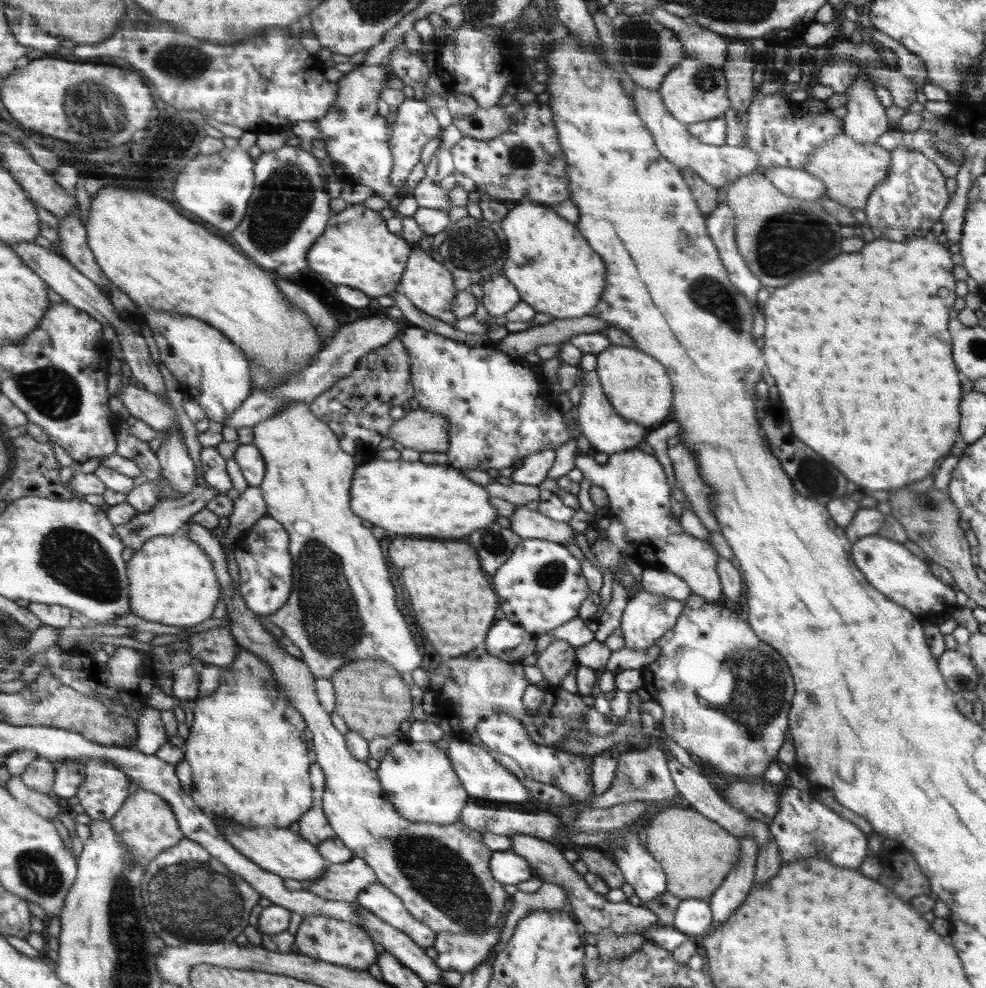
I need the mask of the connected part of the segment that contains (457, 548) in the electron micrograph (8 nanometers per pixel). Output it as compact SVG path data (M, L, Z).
M396 538L388 552L392 564L400 570L418 624L438 654L446 654L443 657L451 659L480 646L494 624L498 602L474 548L464 542Z

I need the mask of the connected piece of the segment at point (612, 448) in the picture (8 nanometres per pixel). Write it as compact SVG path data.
M595 370L584 373L583 384L582 399L575 414L579 427L583 430L582 434L588 438L588 442L594 447L594 450L597 450L598 453L605 452L607 455L611 455L622 452L622 450L628 450L630 446L640 445L640 440L646 434L646 428L644 428L644 425L638 424L637 421L620 416L614 410L601 387L598 373Z

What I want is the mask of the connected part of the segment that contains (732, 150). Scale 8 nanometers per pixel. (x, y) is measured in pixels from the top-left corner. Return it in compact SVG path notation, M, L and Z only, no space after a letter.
M636 86L634 103L638 106L638 113L645 122L646 129L652 132L662 156L672 161L680 170L689 168L700 175L704 182L717 188L726 184L731 185L738 178L755 172L758 160L755 150L748 147L728 146L728 144L713 146L698 141L698 138L690 134L689 126L684 125L684 122L678 120L670 113L670 110L666 109L660 90L652 91Z

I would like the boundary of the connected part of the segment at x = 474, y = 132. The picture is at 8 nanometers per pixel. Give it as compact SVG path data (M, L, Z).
M502 107L479 109L464 118L452 117L451 123L462 133L462 136L476 140L490 140L508 131L512 115L504 112Z

